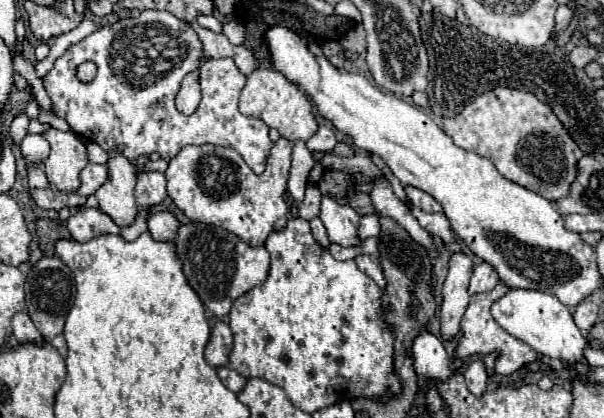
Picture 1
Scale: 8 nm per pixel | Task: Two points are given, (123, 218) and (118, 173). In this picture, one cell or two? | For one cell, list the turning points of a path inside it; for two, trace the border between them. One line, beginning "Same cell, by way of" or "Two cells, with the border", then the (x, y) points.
Same cell, by way of (120, 196)

